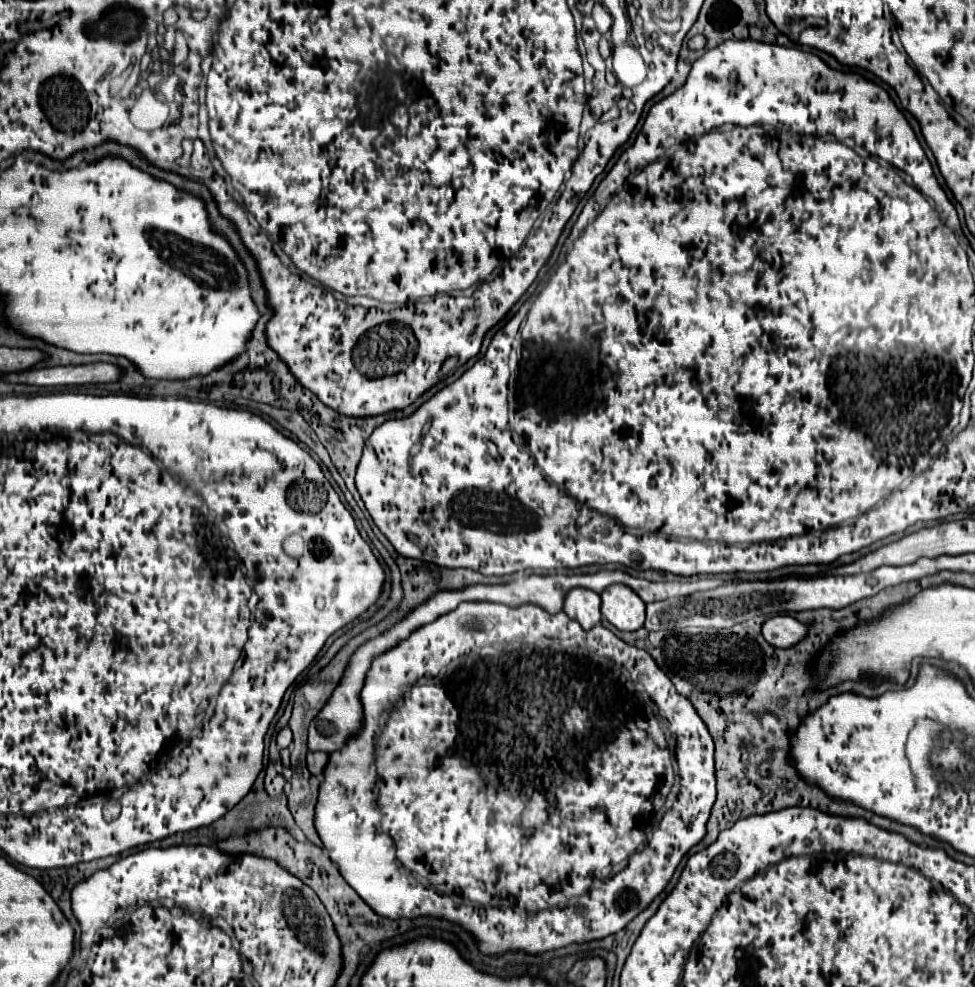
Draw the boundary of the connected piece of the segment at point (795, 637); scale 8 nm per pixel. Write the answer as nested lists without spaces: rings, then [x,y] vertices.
[[[774,616],[764,622],[762,634],[768,644],[776,648],[792,648],[808,634],[808,626],[792,616]]]

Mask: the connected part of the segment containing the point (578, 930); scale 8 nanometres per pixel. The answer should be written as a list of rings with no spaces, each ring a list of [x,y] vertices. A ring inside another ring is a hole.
[[[464,602],[464,604],[460,604],[460,606],[458,606],[458,608],[456,608],[456,610],[452,610],[452,612],[448,612],[448,614],[444,614],[444,616],[440,616],[440,618],[438,618],[438,620],[434,620],[434,622],[430,622],[430,624],[426,624],[426,626],[422,626],[422,628],[420,628],[420,630],[416,630],[416,632],[412,632],[412,636],[410,636],[410,638],[408,638],[408,640],[402,640],[402,642],[400,642],[400,644],[398,644],[398,646],[396,646],[396,648],[392,648],[392,650],[388,650],[388,652],[384,652],[384,654],[382,654],[382,658],[378,658],[378,660],[376,660],[376,662],[374,662],[374,664],[372,664],[372,670],[368,670],[368,678],[366,678],[366,684],[364,684],[364,690],[362,690],[362,706],[364,706],[364,720],[366,720],[366,724],[364,724],[364,730],[362,730],[362,732],[360,732],[360,734],[356,734],[356,738],[352,738],[352,740],[348,740],[348,742],[346,742],[346,746],[344,746],[344,748],[340,748],[340,750],[336,750],[336,752],[332,752],[332,754],[330,754],[330,760],[328,760],[328,766],[326,766],[326,770],[324,770],[324,782],[322,782],[322,784],[320,784],[320,794],[318,794],[318,804],[316,804],[316,830],[318,830],[318,834],[320,834],[320,838],[322,838],[322,842],[324,842],[324,848],[326,848],[326,852],[328,852],[328,856],[330,856],[330,858],[332,858],[332,862],[334,862],[334,864],[336,864],[336,866],[338,866],[338,868],[340,868],[340,874],[342,874],[342,876],[344,876],[344,880],[346,880],[346,882],[348,882],[348,884],[350,884],[350,886],[352,886],[352,888],[354,888],[354,890],[356,890],[356,892],[358,892],[358,894],[360,894],[360,898],[364,898],[364,902],[368,902],[368,906],[372,906],[372,910],[376,910],[376,914],[380,914],[380,916],[386,916],[386,918],[392,918],[392,920],[398,920],[398,918],[414,918],[414,916],[422,916],[422,914],[432,914],[432,916],[440,916],[440,918],[448,918],[448,920],[452,920],[452,922],[460,922],[460,924],[462,924],[462,926],[464,926],[464,928],[466,928],[466,930],[468,930],[468,932],[472,932],[472,934],[474,934],[474,936],[476,936],[476,938],[478,938],[478,940],[480,940],[480,942],[478,942],[478,946],[480,946],[480,950],[482,950],[482,952],[484,952],[484,954],[502,954],[502,952],[506,952],[506,950],[526,950],[526,952],[530,952],[530,954],[536,954],[536,952],[546,952],[546,950],[554,950],[554,948],[562,948],[562,946],[568,946],[568,944],[572,944],[572,942],[588,942],[588,940],[594,940],[594,938],[604,938],[604,936],[608,936],[608,934],[614,934],[614,932],[618,932],[618,930],[622,930],[622,928],[624,928],[624,926],[626,926],[626,922],[630,922],[630,920],[632,920],[632,918],[634,918],[634,916],[638,916],[638,914],[640,914],[640,912],[642,912],[642,910],[644,910],[644,908],[646,908],[646,906],[648,906],[648,904],[650,904],[650,902],[652,902],[652,900],[654,900],[654,898],[656,898],[656,896],[658,896],[658,894],[660,894],[660,892],[662,892],[662,890],[664,890],[664,886],[666,886],[666,884],[668,884],[668,880],[670,880],[670,878],[672,878],[672,874],[674,874],[674,870],[676,870],[676,866],[678,866],[678,862],[680,862],[680,860],[682,860],[682,856],[684,856],[684,854],[686,854],[686,852],[688,852],[688,850],[690,850],[690,848],[692,848],[692,846],[696,846],[696,844],[698,844],[698,842],[700,842],[700,840],[702,840],[702,838],[704,838],[704,834],[706,834],[706,822],[708,822],[708,814],[710,814],[710,810],[712,810],[712,802],[714,802],[714,800],[716,800],[716,778],[714,778],[714,766],[712,766],[712,758],[714,758],[714,742],[712,742],[712,736],[710,736],[710,732],[708,732],[708,728],[706,728],[706,726],[704,726],[704,722],[702,722],[702,720],[700,720],[700,716],[698,716],[698,714],[696,714],[696,710],[692,710],[692,704],[690,704],[690,702],[688,702],[688,698],[684,698],[684,696],[680,696],[680,694],[678,694],[678,692],[676,692],[676,688],[674,688],[674,684],[672,684],[672,682],[670,682],[670,678],[668,678],[668,676],[666,676],[666,674],[664,674],[664,672],[662,672],[662,670],[660,670],[660,668],[658,668],[658,664],[656,664],[656,662],[654,662],[654,660],[652,660],[652,658],[650,658],[650,654],[646,654],[646,652],[644,652],[644,650],[638,650],[638,648],[634,648],[634,646],[630,646],[630,644],[626,644],[626,642],[622,642],[622,640],[620,640],[620,638],[616,638],[616,636],[614,636],[614,634],[612,634],[612,632],[610,632],[610,630],[602,630],[602,628],[604,628],[604,626],[594,626],[594,628],[592,628],[592,630],[588,630],[588,632],[586,632],[586,630],[582,630],[582,628],[580,628],[580,624],[578,624],[578,622],[574,622],[574,620],[570,620],[570,618],[568,618],[568,616],[566,616],[566,614],[564,614],[564,612],[562,612],[562,614],[554,614],[554,616],[550,616],[550,614],[548,614],[548,612],[544,612],[544,610],[540,610],[540,608],[538,608],[538,606],[534,606],[534,604],[524,604],[524,606],[520,606],[520,608],[508,608],[508,606],[506,606],[506,604],[492,604],[492,602]],[[622,666],[624,666],[624,668],[628,668],[628,672],[630,672],[630,674],[632,674],[632,680],[634,680],[634,682],[640,682],[640,684],[642,684],[642,686],[644,686],[644,690],[646,690],[646,692],[642,692],[642,688],[640,688],[640,686],[636,686],[636,684],[634,684],[634,682],[630,682],[630,680],[626,680],[626,676],[624,676],[624,668],[622,668]],[[656,708],[658,708],[658,718],[660,718],[660,722],[662,722],[662,724],[664,724],[664,726],[666,726],[666,728],[668,728],[668,730],[670,730],[670,734],[672,734],[672,738],[674,738],[674,742],[676,742],[676,750],[674,750],[674,760],[676,760],[676,764],[678,764],[678,768],[680,768],[680,792],[678,792],[678,798],[676,798],[676,802],[674,802],[674,806],[672,806],[672,808],[670,808],[670,810],[668,810],[668,812],[666,812],[666,816],[668,816],[668,818],[666,818],[666,816],[664,816],[664,818],[662,818],[662,820],[660,820],[660,826],[656,826],[656,828],[654,828],[654,826],[652,826],[652,818],[654,818],[654,814],[656,814],[656,812],[658,812],[658,810],[660,810],[660,808],[662,808],[662,806],[664,806],[664,800],[666,800],[666,794],[668,794],[668,792],[670,792],[670,786],[672,786],[672,782],[674,782],[674,768],[672,768],[672,754],[670,754],[670,750],[668,750],[668,742],[666,742],[666,734],[664,734],[664,730],[660,730],[660,722],[656,722]],[[384,712],[388,712],[388,718],[384,718],[384,730],[382,730],[382,726],[380,726],[380,718],[382,718],[382,714],[384,714]],[[368,722],[370,722],[370,724],[372,724],[372,722],[378,722],[378,728],[366,728],[366,726],[368,726]],[[500,876],[502,876],[502,878],[504,878],[504,888],[502,888],[502,892],[504,892],[504,900],[502,900],[502,896],[500,896],[500,894],[498,894],[498,892],[500,892],[500,880],[502,880],[502,878],[500,878]]]

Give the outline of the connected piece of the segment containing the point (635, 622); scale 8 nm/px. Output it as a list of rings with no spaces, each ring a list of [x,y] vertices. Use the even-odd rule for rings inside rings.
[[[612,584],[602,592],[602,616],[618,630],[640,630],[644,626],[646,604],[624,584]]]

